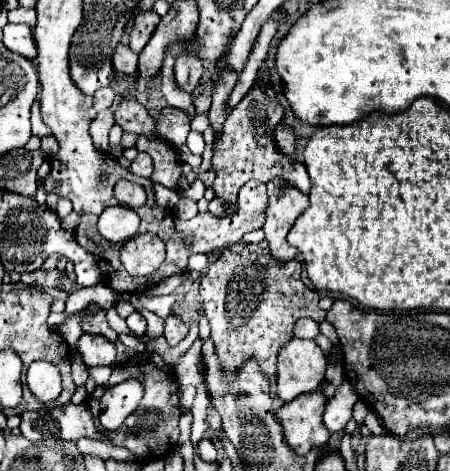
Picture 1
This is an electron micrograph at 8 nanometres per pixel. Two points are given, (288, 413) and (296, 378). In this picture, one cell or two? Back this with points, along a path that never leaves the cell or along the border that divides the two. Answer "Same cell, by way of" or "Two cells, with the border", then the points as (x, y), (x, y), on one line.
Two cells, with the border (286, 403), (292, 402), (294, 399), (297, 399), (302, 395), (311, 392), (316, 392), (319, 390)

